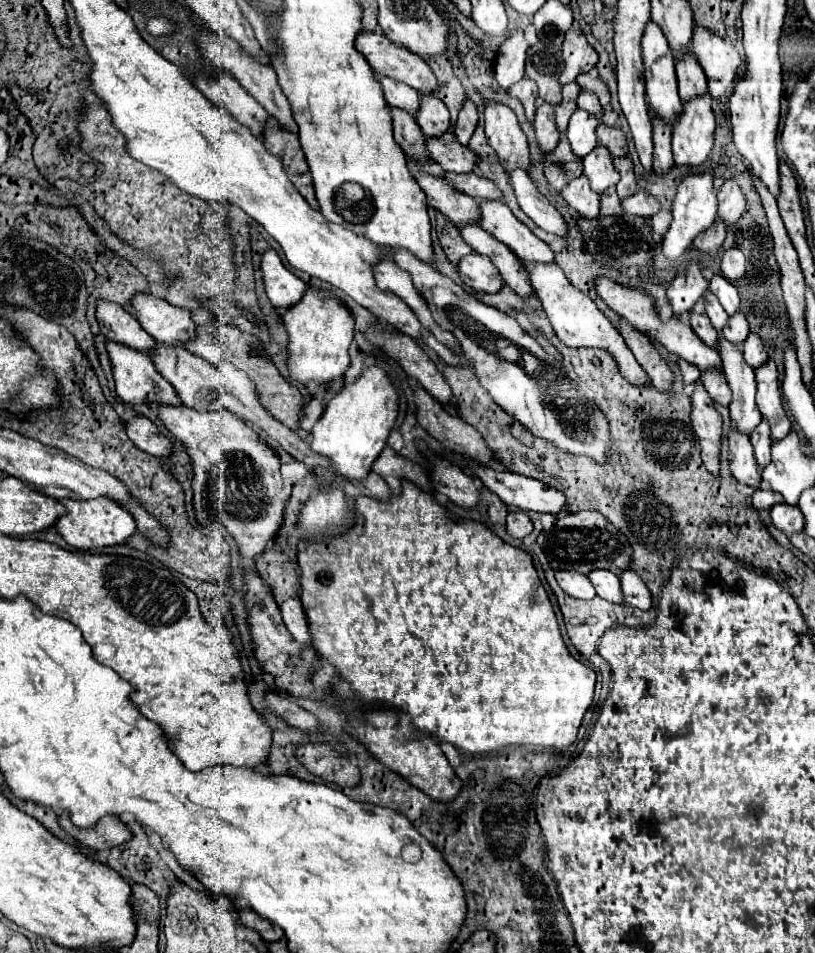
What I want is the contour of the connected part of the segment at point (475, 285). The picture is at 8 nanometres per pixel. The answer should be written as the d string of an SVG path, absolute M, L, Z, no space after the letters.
M470 253L466 255L460 265L458 265L460 277L466 279L464 283L480 293L496 293L502 289L504 281L498 273L498 269L494 267L494 263L478 253Z

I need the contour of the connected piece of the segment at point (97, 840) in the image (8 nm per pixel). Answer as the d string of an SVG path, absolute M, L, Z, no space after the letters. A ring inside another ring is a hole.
M114 815L102 817L92 829L78 829L72 825L68 829L68 833L84 845L92 845L90 849L94 849L94 851L112 849L132 837L128 827L120 821L120 817L114 817Z

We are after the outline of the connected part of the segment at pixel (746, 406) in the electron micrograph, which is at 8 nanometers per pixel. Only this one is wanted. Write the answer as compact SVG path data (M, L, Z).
M718 339L718 353L722 359L724 375L730 383L730 389L734 393L734 399L730 403L730 419L732 427L750 433L754 427L762 421L762 415L756 407L754 395L756 395L756 379L752 367L744 361L742 349L726 339Z

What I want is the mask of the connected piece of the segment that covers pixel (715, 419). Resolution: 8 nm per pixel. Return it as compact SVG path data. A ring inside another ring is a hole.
M698 381L692 395L692 427L700 441L702 461L708 473L720 473L720 447L722 447L722 415L716 411L714 401Z

